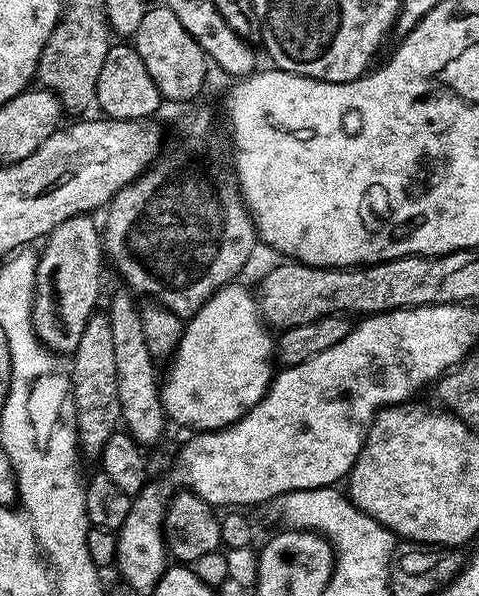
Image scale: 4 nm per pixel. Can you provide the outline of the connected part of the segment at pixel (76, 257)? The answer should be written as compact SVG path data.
M89 215L63 219L59 227L51 230L44 238L45 250L40 250L37 259L37 274L33 288L33 329L37 332L37 340L44 348L54 354L71 355L79 347L79 339L83 339L83 327L87 327L90 317L98 308L97 296L101 293L101 261L103 262L103 233Z

